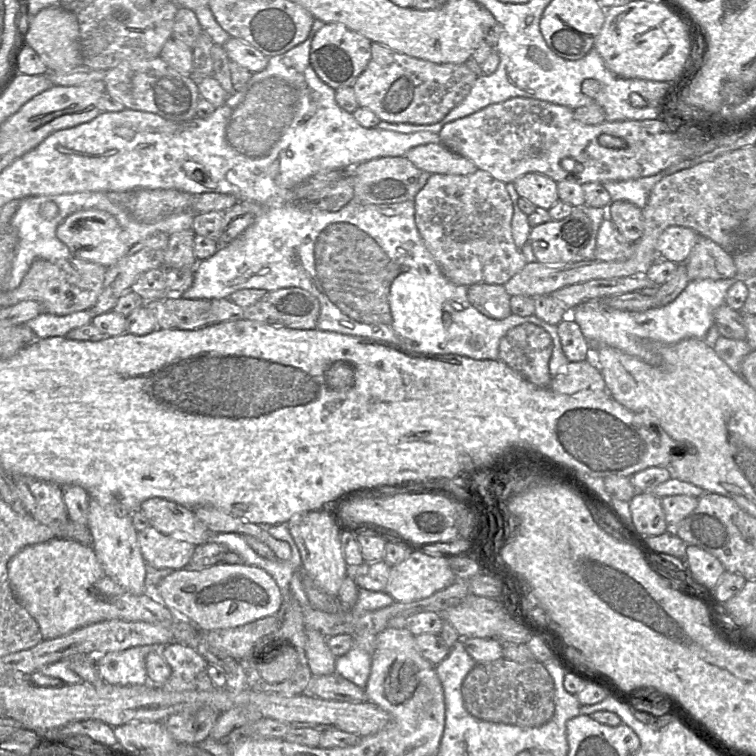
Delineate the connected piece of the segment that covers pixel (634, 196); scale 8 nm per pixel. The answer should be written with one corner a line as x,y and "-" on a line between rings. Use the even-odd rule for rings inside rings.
662,171
645,178
619,182
609,181
603,183
603,185
612,202
625,201
642,209
646,205
652,187
666,176
668,175

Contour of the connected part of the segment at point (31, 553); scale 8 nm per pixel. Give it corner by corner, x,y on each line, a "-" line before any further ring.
61,538
27,546
9,560
8,579
14,597
35,619
43,640
55,639
105,620
152,623
170,630
175,643
194,649
209,664
222,669
230,690
241,691
248,688
239,661
209,645
195,625
161,602
145,595
133,595
116,584
105,573
90,546

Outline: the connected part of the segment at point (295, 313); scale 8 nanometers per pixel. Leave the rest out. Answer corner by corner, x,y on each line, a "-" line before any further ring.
281,288
267,292
255,304
243,308
244,319
291,329
316,328
320,305
309,292
296,288

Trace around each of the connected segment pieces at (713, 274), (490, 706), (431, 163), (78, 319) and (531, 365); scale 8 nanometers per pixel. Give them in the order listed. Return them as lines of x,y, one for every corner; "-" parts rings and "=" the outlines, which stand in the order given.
703,236
699,238
684,264
690,281
723,280
737,276
732,255
=
500,658
478,663
465,677
461,693
466,710
474,717
493,723
519,727
539,727
555,711
554,682
542,663
517,663
=
429,143
411,148
405,153
419,170
431,174
468,175
478,168
469,159
454,153
441,143
=
89,310
62,316
42,312
29,320
26,325
34,332
37,339
65,337
69,331
89,324
92,318
93,315
=
534,324
510,329
499,343
499,360
533,385
546,388
551,383
549,361
553,343
549,334

